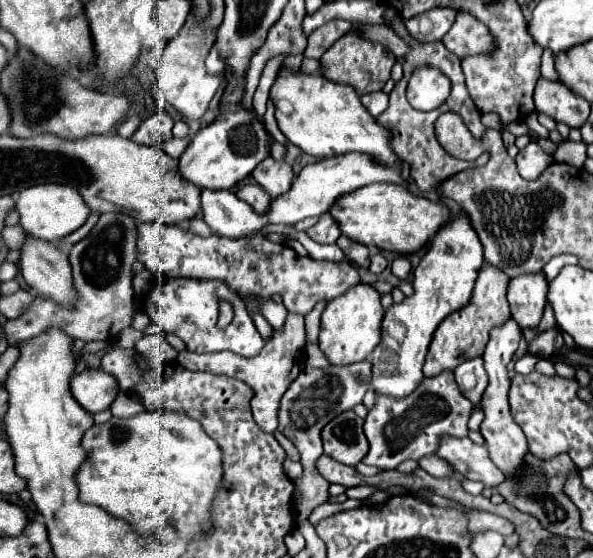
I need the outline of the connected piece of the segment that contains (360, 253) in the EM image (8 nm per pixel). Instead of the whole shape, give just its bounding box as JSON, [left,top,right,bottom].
[337,235,369,269]

